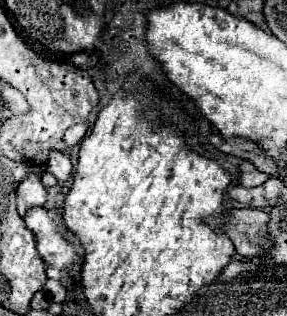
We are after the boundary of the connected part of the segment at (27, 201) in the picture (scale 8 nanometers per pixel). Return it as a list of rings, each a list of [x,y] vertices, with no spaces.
[[[33,166],[31,174],[19,184],[17,188],[17,210],[23,216],[31,206],[43,206],[47,200],[47,190],[41,184],[41,174],[45,172],[43,166]]]

